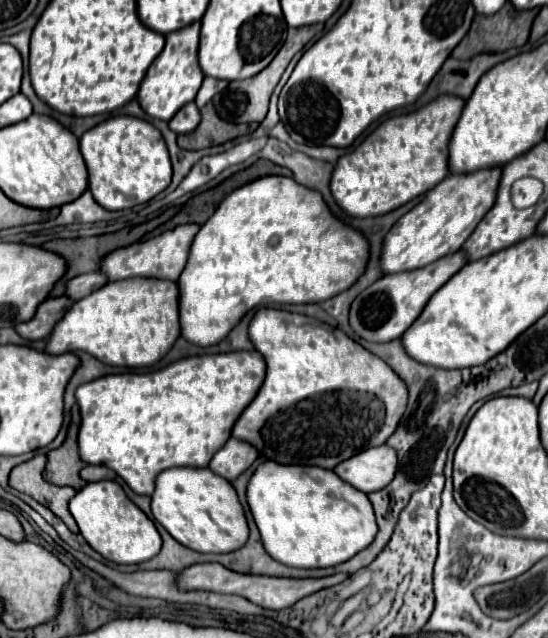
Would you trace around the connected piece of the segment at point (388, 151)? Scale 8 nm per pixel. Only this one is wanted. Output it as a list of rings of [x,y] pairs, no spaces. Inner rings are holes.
[[[441,95],[415,113],[385,119],[355,151],[339,157],[329,185],[335,203],[351,217],[377,217],[433,189],[447,177],[447,145],[463,105],[459,97]]]

